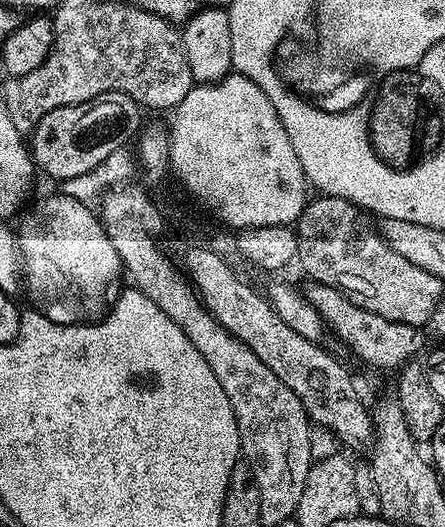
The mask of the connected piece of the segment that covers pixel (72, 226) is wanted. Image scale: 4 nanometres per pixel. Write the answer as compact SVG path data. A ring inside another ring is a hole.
M57 194L57 196L47 196L31 213L28 211L22 217L23 225L18 225L17 235L19 237L19 251L23 258L23 270L21 273L21 284L25 289L27 288L27 296L32 300L34 307L41 315L47 316L53 322L58 324L86 324L88 322L95 322L100 319L108 311L109 296L107 300L107 287L114 282L118 276L121 276L121 265L119 262L119 255L113 246L113 242L109 238L109 234L103 228L103 221L98 215L95 216L90 212L92 210L86 203L74 200L73 197L64 194Z

